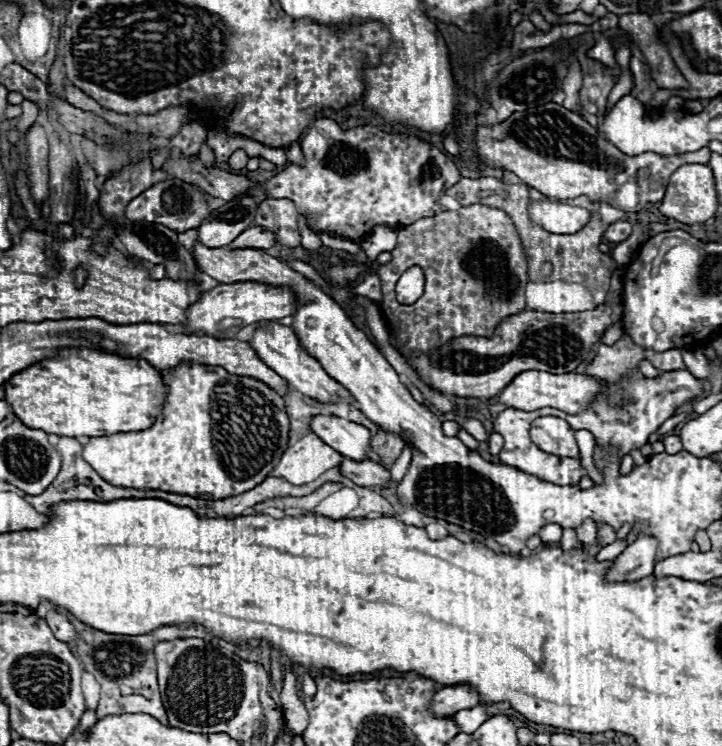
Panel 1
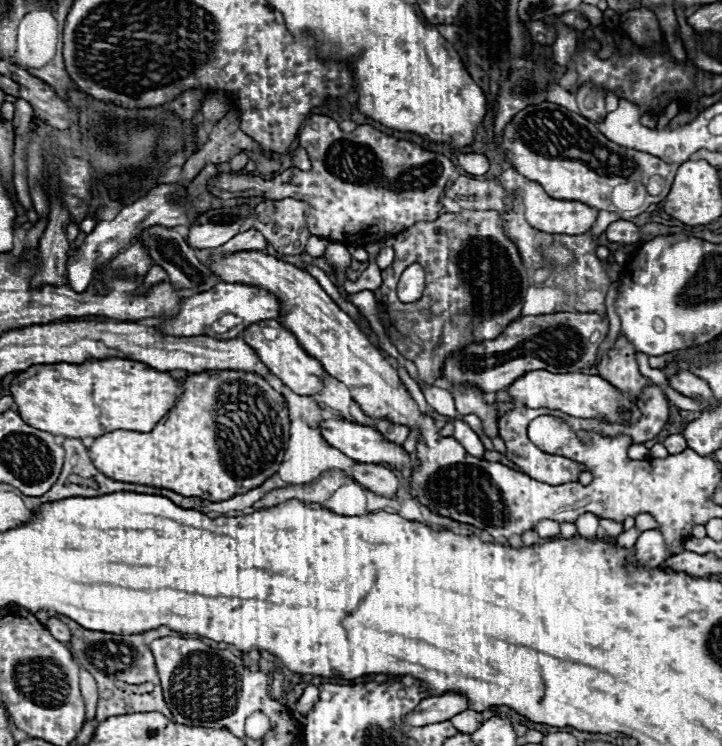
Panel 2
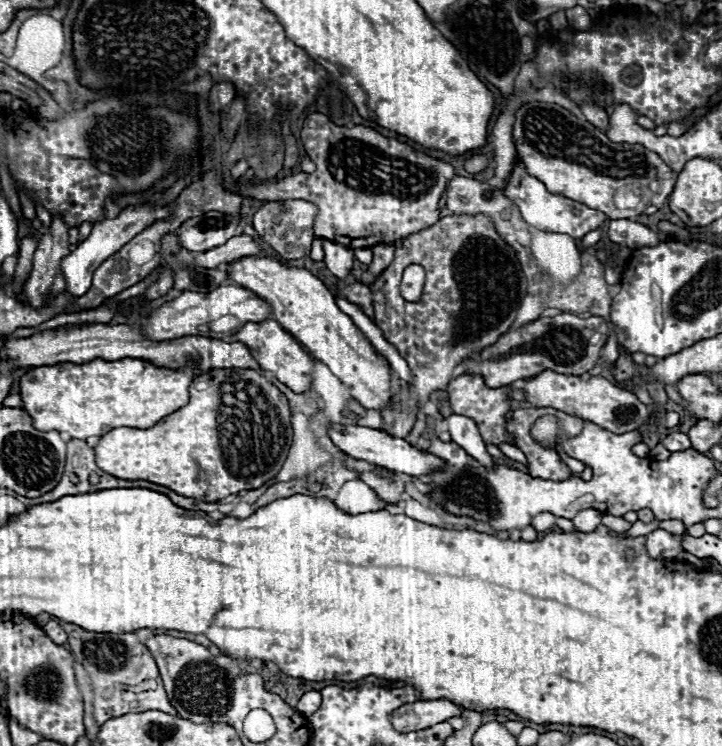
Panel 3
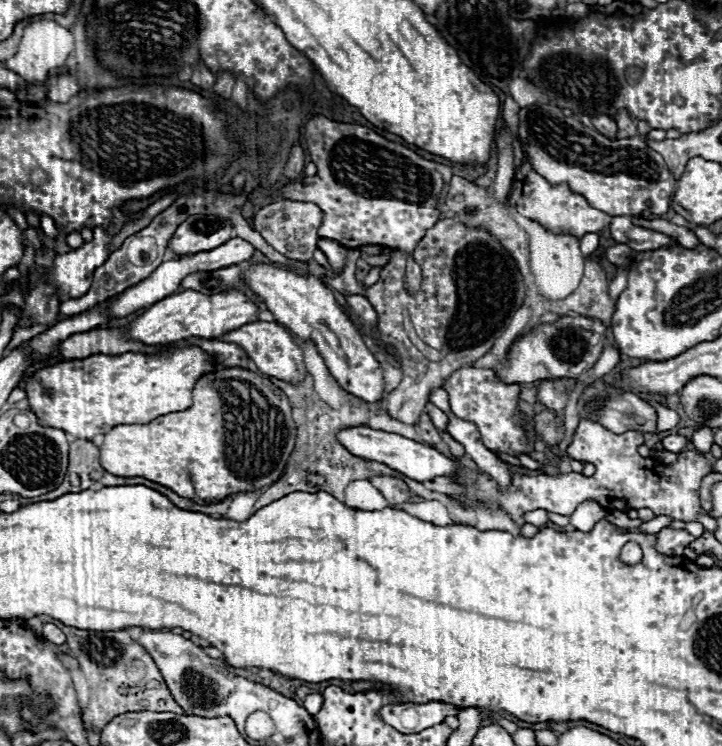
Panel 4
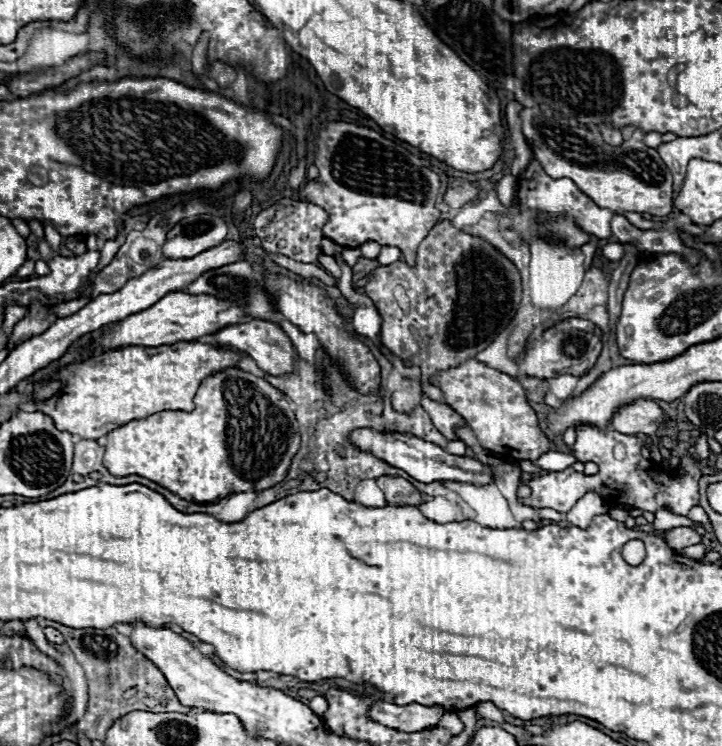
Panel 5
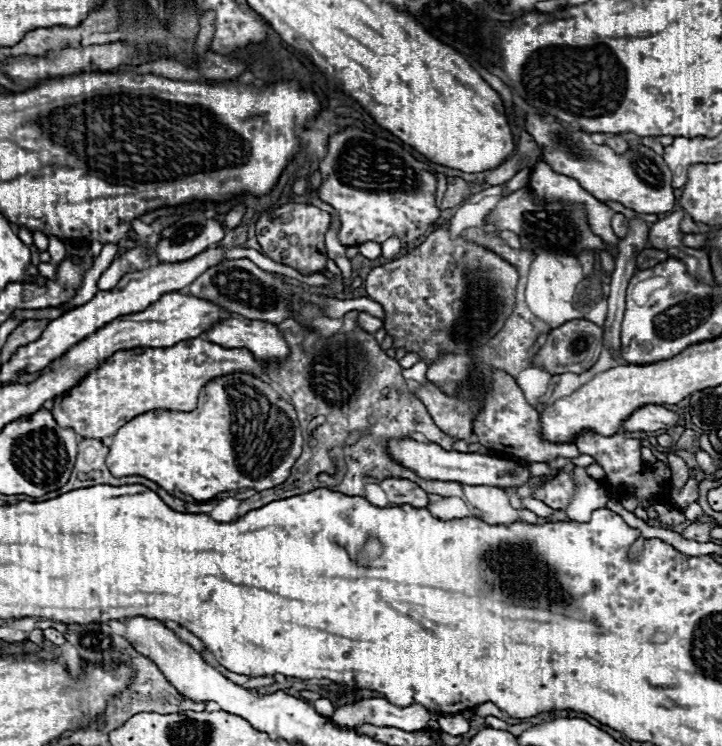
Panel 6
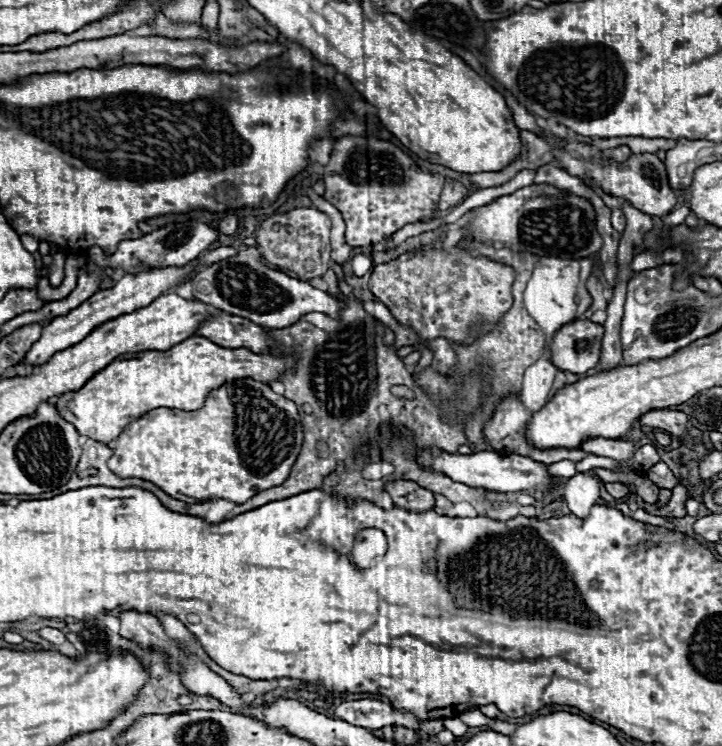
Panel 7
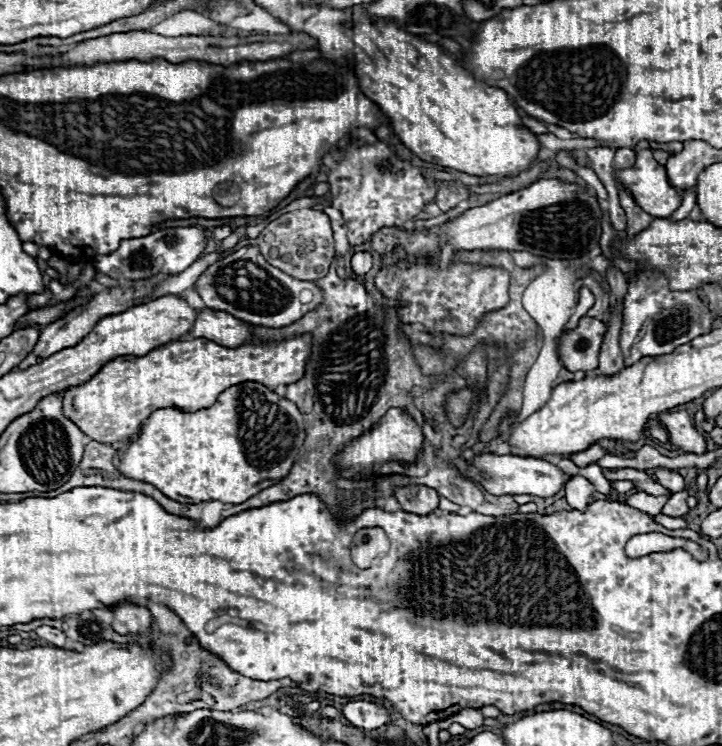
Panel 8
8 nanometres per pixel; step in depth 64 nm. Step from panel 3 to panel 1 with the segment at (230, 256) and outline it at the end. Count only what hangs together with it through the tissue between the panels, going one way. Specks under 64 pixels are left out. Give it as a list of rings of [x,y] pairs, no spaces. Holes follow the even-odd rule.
[[[248,228],[244,230],[238,238],[234,238],[228,248],[236,250],[236,248],[256,248],[256,250],[268,250],[274,246],[274,234],[262,230],[262,228]]]

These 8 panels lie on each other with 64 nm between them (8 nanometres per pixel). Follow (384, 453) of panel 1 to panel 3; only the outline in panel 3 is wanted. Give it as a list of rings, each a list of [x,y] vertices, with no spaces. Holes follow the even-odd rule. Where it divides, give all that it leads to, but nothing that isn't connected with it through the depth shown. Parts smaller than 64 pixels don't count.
[[[460,214],[460,216],[444,216],[434,226],[418,234],[412,234],[402,244],[396,244],[394,260],[380,274],[380,278],[370,286],[370,290],[372,290],[376,326],[384,332],[384,338],[398,348],[400,356],[408,362],[412,372],[414,394],[406,394],[406,386],[400,386],[398,394],[394,396],[394,406],[388,406],[386,410],[382,410],[382,418],[386,424],[384,432],[396,438],[406,438],[406,434],[412,430],[416,422],[418,408],[426,400],[430,400],[432,392],[442,390],[450,382],[454,368],[464,358],[470,358],[472,354],[492,346],[512,326],[516,312],[522,304],[522,298],[526,296],[526,276],[522,274],[518,266],[518,258],[514,256],[510,246],[502,242],[502,238],[498,236],[492,222],[486,216],[470,218],[466,214]],[[408,264],[420,264],[426,270],[426,284],[418,302],[404,300],[400,296],[400,290],[396,288],[396,274],[402,274]],[[408,346],[426,346],[426,350],[436,354],[436,360],[432,362],[420,348],[408,348]]]

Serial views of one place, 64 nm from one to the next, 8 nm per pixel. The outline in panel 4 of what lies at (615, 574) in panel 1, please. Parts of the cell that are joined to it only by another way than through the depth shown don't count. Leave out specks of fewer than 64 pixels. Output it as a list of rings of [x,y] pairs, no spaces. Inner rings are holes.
[[[664,528],[656,534],[658,542],[656,548],[662,550],[662,554],[678,554],[682,556],[682,550],[688,548],[696,538],[686,532],[686,530],[672,530],[672,528]]]

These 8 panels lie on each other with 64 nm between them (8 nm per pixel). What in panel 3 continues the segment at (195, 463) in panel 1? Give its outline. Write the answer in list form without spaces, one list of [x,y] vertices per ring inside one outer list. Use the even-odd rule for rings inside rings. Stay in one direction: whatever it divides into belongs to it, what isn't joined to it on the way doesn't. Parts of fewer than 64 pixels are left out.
[[[210,370],[194,378],[190,402],[156,422],[152,428],[118,427],[104,434],[94,448],[96,464],[124,480],[148,480],[184,498],[220,502],[242,490],[256,490],[276,478],[292,446],[288,398],[256,370]]]

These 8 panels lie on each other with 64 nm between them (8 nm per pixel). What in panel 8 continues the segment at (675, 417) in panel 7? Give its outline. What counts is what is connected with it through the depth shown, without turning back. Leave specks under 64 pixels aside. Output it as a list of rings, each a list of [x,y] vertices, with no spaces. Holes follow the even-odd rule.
[[[686,412],[660,414],[658,420],[666,426],[668,434],[672,436],[672,444],[680,446],[682,452],[692,452],[692,454],[706,452],[706,438],[694,428],[694,424]]]

